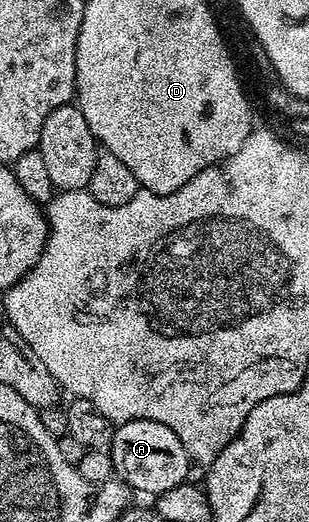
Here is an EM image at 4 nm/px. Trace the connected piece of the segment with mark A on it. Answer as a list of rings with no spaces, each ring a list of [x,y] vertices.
[[[135,419],[119,424],[112,432],[112,470],[121,483],[128,484],[133,492],[141,491],[144,495],[155,497],[174,489],[174,485],[189,478],[190,460],[182,441],[174,434],[174,429],[158,421]]]

